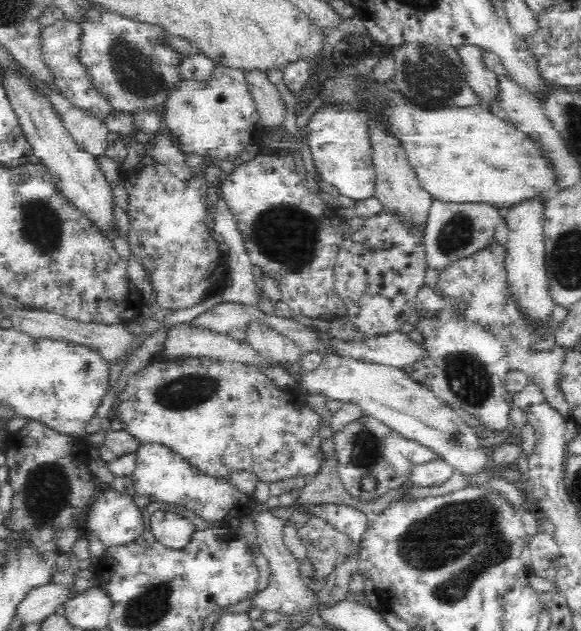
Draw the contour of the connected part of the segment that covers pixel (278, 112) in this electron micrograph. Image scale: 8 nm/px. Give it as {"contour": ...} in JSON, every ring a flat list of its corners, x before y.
{"contour":[[261,69,242,70,248,91,257,103,261,128,269,131,282,128,285,119,285,105,277,87]]}

